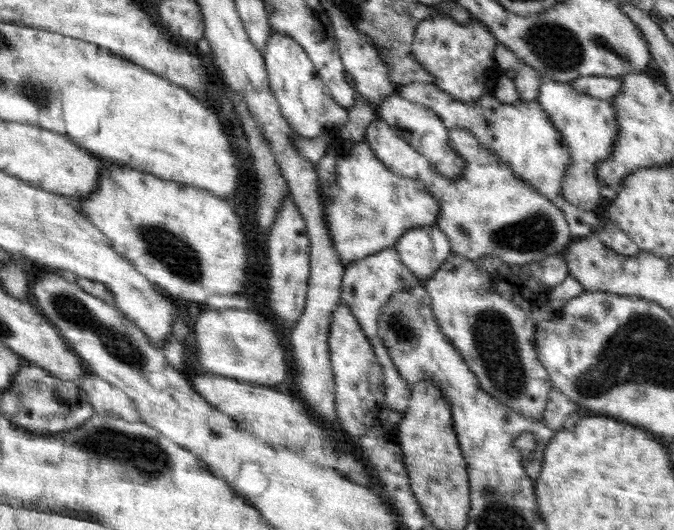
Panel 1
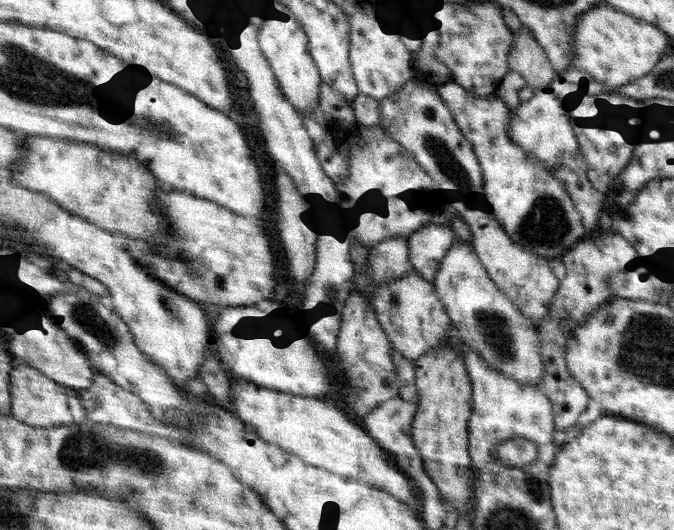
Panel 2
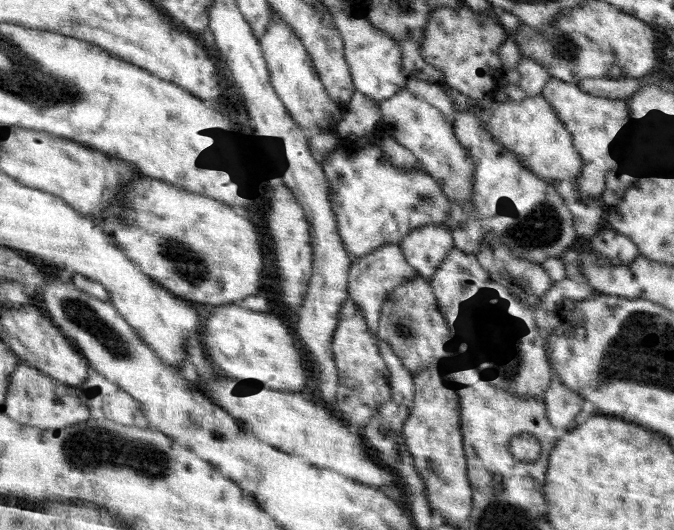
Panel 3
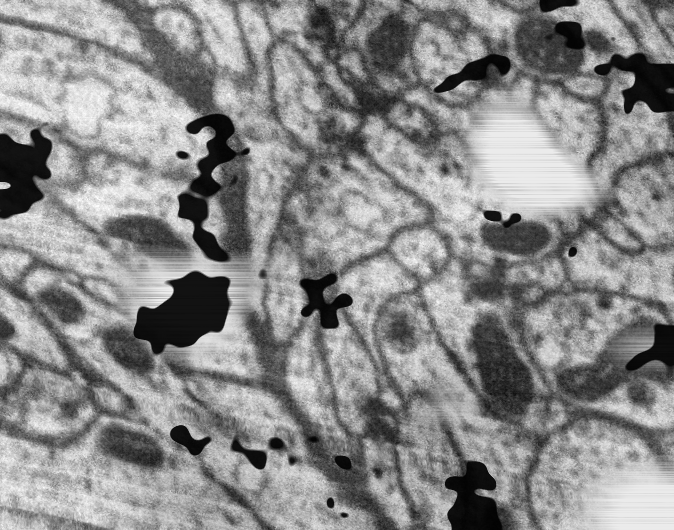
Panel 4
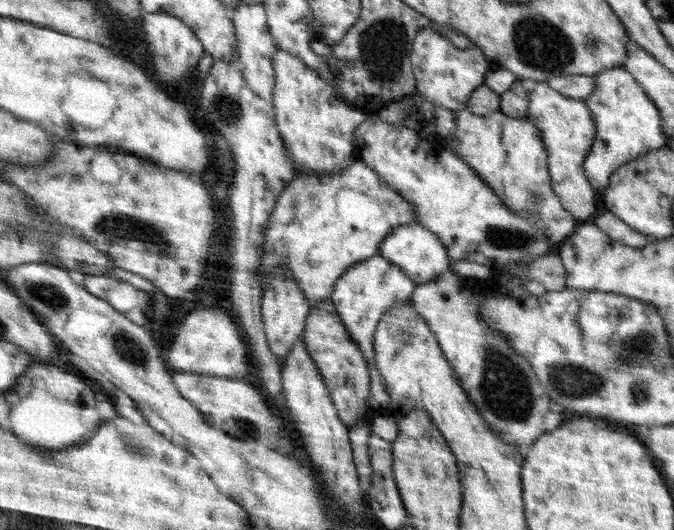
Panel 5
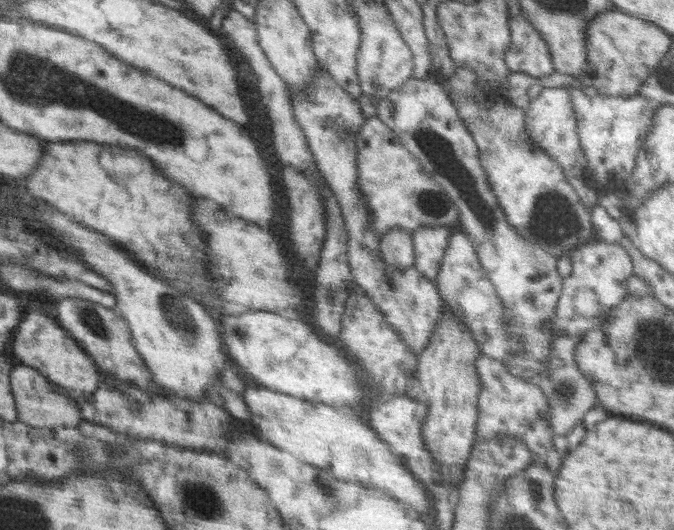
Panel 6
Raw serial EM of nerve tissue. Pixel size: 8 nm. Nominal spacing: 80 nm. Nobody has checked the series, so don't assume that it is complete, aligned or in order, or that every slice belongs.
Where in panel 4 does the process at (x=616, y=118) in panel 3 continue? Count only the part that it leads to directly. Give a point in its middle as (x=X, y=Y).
(x=577, y=125)

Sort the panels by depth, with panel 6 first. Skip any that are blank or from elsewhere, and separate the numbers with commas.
6, 2, 3, 1, 4, 5

